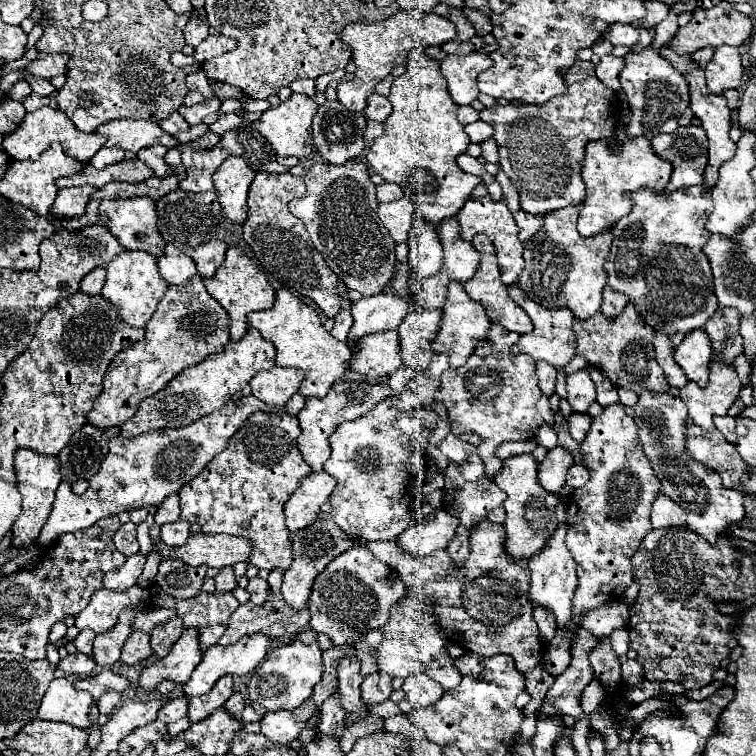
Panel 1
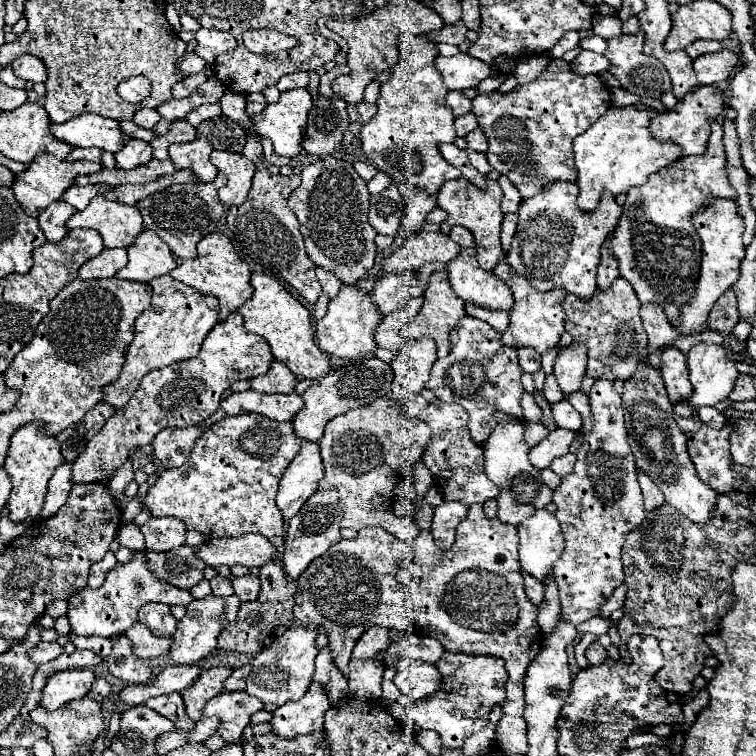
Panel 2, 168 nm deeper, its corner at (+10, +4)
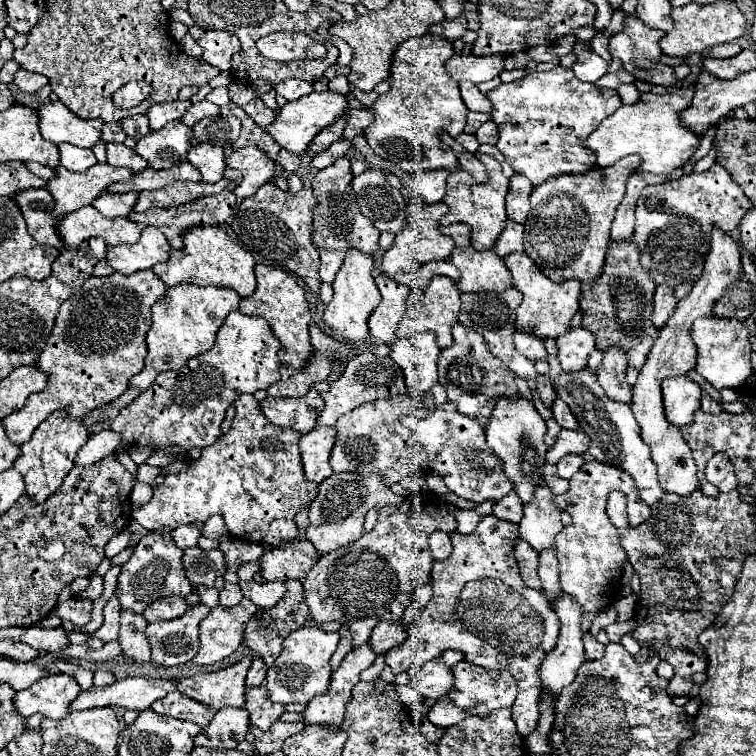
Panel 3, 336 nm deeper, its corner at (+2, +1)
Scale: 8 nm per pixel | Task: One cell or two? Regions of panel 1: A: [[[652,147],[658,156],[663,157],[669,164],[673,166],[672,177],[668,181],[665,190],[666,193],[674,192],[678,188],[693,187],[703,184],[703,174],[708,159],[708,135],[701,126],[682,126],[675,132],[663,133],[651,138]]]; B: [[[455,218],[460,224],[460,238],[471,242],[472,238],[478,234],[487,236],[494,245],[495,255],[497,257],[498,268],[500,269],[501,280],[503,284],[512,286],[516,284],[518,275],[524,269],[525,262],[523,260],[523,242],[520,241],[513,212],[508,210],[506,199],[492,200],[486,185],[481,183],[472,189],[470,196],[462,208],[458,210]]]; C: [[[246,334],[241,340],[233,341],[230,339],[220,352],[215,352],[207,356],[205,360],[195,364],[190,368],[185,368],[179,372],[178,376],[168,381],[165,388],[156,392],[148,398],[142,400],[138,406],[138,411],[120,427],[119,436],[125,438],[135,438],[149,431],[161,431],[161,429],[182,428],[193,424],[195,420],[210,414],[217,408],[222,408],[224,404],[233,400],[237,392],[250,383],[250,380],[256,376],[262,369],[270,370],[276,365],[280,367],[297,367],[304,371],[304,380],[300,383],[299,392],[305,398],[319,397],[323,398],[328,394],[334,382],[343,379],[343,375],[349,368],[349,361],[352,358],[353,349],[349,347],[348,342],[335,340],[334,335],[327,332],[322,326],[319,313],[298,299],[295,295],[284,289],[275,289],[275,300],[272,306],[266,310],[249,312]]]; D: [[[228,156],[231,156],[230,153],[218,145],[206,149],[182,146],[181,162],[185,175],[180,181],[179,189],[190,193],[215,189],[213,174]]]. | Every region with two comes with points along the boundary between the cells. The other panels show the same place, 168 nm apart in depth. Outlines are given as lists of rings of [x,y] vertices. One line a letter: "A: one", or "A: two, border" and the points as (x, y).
A: one
B: one
C: two, border (249, 326), (255, 327), (257, 332), (274, 346), (275, 362), (277, 364)
D: one

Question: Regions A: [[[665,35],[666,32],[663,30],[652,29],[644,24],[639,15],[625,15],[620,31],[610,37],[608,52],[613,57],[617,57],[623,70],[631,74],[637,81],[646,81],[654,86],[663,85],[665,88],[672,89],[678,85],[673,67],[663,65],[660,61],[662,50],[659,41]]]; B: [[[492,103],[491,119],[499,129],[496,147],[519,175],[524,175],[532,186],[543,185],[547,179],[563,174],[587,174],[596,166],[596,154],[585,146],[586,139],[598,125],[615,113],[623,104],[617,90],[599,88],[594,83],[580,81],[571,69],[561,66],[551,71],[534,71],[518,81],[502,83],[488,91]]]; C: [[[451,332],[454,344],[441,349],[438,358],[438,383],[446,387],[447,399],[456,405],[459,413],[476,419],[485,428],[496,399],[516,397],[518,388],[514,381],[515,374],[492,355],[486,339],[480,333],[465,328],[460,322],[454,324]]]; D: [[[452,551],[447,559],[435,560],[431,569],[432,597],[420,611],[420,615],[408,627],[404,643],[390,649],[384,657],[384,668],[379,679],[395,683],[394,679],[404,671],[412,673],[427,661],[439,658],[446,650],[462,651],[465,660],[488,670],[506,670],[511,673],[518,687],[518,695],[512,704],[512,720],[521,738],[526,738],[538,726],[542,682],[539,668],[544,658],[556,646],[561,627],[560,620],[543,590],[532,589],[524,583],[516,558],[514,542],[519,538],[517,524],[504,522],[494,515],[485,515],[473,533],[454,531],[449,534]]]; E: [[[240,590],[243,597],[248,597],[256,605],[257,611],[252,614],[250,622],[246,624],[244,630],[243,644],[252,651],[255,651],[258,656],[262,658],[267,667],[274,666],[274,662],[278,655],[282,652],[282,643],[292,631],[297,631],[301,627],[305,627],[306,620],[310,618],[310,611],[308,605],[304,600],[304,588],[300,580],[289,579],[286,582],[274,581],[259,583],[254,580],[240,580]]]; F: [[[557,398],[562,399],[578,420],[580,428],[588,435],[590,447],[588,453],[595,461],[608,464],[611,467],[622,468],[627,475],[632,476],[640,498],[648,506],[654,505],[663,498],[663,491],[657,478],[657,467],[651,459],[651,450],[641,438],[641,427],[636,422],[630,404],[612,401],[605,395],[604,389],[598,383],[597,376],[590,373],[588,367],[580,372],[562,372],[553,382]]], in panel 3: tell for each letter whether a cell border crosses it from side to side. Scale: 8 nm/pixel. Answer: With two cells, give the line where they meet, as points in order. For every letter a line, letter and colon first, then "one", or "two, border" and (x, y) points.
A: one
B: one
C: one
D: one
E: two, border (285, 582), (286, 589), (281, 599), (271, 606), (257, 608)
F: one

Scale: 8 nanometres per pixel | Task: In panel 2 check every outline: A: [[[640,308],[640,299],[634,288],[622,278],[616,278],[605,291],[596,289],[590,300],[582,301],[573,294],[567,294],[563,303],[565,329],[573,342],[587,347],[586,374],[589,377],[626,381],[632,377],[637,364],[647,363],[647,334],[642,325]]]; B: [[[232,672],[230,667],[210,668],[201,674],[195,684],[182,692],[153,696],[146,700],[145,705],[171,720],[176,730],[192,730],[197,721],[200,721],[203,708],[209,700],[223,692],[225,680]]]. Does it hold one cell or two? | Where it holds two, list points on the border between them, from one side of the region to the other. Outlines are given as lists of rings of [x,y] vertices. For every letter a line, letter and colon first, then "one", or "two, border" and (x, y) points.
A: one
B: two, border (180, 693), (186, 714), (196, 721)

